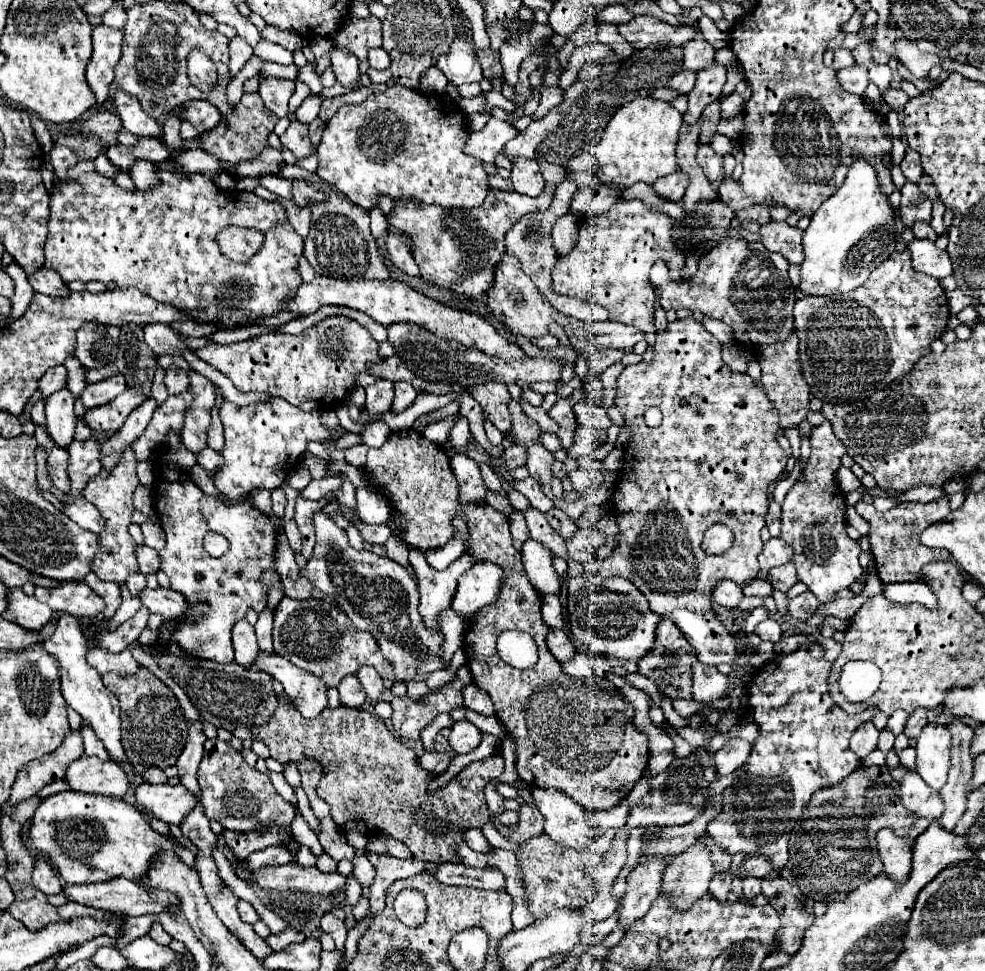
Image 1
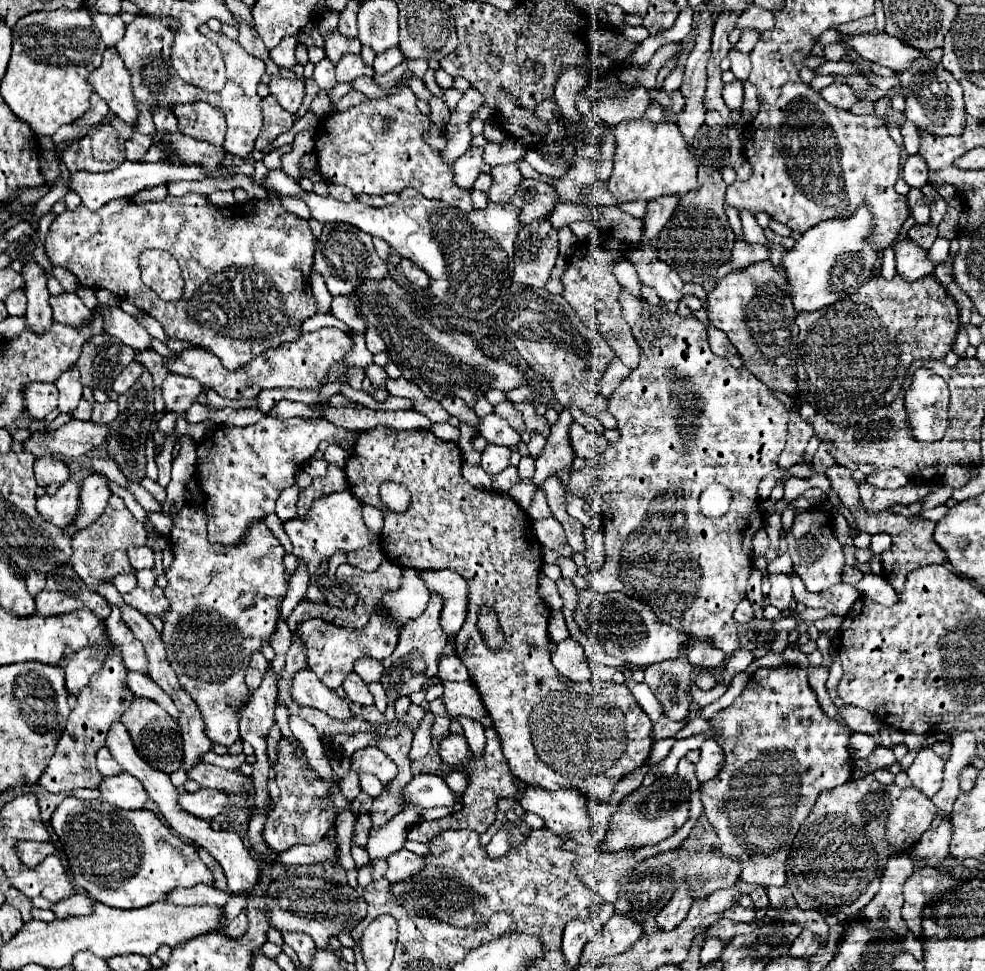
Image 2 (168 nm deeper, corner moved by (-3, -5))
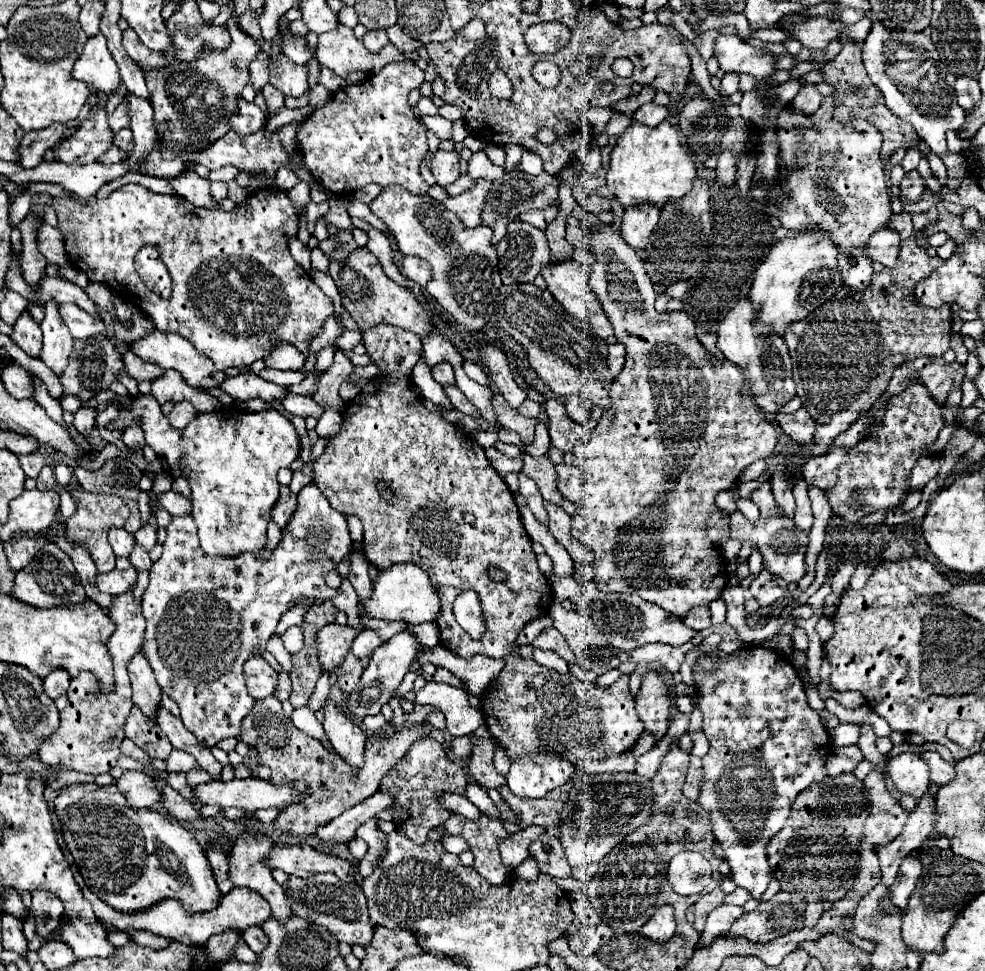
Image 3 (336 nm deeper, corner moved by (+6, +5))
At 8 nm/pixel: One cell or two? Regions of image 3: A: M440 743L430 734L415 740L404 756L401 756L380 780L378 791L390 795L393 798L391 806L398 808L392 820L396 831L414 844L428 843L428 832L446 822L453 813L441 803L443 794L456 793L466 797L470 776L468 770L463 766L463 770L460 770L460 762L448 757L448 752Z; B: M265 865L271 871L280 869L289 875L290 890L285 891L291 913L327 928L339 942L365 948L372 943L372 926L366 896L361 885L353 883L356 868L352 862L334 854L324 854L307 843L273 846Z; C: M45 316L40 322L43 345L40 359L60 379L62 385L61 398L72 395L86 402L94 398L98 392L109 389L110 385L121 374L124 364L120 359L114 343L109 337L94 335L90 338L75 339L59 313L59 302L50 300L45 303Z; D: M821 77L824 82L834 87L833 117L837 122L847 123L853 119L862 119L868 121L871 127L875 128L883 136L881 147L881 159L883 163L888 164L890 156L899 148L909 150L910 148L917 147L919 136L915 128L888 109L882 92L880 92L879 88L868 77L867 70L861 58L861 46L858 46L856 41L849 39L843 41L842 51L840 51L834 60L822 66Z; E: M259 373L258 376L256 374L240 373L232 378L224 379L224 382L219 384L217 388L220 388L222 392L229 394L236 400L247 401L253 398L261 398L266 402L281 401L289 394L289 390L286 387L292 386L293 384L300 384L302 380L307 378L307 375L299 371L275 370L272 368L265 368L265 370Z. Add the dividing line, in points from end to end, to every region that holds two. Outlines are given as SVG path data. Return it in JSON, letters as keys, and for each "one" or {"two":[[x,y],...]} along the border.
{"A":"one","B":{"two":[[289,876],[307,877],[315,873],[331,872],[342,880],[352,883]]},"C":{"two":[[75,339],[67,358],[67,366],[59,377]]},"D":"one","E":{"two":[[259,374],[263,379],[285,387]]}}

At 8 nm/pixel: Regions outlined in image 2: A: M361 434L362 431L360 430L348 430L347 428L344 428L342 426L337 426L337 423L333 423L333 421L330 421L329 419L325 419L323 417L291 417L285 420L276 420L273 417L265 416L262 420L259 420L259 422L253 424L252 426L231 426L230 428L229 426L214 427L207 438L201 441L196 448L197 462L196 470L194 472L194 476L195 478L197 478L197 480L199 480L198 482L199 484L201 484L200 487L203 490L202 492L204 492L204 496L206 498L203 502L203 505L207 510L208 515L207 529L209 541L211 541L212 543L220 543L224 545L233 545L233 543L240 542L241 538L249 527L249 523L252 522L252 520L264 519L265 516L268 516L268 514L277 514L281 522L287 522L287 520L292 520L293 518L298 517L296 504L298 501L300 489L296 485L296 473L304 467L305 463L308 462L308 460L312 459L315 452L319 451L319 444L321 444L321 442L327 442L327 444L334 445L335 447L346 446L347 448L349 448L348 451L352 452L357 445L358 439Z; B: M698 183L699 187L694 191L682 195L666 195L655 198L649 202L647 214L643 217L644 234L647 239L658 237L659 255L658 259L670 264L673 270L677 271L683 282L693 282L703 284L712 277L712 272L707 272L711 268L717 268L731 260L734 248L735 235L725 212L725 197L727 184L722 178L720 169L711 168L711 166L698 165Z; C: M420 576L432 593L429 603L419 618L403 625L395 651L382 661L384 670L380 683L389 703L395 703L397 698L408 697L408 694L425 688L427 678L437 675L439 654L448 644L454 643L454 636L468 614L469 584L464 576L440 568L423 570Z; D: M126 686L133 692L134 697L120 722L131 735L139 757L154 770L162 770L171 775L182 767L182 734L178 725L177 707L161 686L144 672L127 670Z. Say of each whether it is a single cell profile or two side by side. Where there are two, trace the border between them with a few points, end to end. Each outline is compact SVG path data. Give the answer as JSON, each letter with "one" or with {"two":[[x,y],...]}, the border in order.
{"A":{"two":[[295,485],[287,487],[276,498],[274,512]]},"B":{"two":[[683,196],[678,201],[670,218],[658,232],[658,236]]},"C":{"two":[[432,593],[436,592],[443,598],[440,624],[442,629],[453,637]]},"D":{"two":[[134,696],[140,695],[152,698],[177,721]]}}

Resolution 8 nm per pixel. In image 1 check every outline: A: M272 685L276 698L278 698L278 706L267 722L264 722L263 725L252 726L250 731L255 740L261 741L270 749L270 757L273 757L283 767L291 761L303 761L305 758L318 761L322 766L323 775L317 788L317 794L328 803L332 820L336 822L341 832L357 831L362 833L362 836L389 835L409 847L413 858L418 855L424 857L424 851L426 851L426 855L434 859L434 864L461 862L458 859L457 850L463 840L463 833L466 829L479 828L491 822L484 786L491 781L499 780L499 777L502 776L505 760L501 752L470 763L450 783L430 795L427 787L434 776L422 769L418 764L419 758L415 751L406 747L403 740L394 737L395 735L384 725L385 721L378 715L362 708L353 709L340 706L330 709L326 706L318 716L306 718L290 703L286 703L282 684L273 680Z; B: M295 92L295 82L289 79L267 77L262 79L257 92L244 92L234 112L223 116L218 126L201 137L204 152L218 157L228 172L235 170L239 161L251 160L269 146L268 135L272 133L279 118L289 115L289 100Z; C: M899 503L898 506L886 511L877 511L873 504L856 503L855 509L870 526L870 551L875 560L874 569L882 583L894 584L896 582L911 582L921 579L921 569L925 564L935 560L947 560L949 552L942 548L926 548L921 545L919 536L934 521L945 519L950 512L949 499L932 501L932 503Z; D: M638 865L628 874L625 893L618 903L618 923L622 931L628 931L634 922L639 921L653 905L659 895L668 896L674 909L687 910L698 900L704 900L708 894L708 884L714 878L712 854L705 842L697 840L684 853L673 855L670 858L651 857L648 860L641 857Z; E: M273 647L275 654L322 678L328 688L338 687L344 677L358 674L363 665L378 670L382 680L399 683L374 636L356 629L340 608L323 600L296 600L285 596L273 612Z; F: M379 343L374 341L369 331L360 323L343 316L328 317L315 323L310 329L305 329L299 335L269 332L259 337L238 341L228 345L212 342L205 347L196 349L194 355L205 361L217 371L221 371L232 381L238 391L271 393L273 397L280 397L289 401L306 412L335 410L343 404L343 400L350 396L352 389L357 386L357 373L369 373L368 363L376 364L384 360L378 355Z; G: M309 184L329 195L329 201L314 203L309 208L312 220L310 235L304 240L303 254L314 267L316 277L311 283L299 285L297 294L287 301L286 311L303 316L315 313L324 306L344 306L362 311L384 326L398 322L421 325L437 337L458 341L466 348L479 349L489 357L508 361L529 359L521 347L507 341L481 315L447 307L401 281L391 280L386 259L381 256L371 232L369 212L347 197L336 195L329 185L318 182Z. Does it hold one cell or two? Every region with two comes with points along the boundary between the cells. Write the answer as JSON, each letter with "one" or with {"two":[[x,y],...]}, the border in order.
{"A":"one","B":{"two":[[258,92],[264,104],[278,118]]},"C":"one","D":{"two":[[668,859],[661,877],[659,894]]},"E":"one","F":"one","G":{"two":[[316,276],[320,274],[322,276],[342,279],[363,278],[381,280],[389,278]]}}

